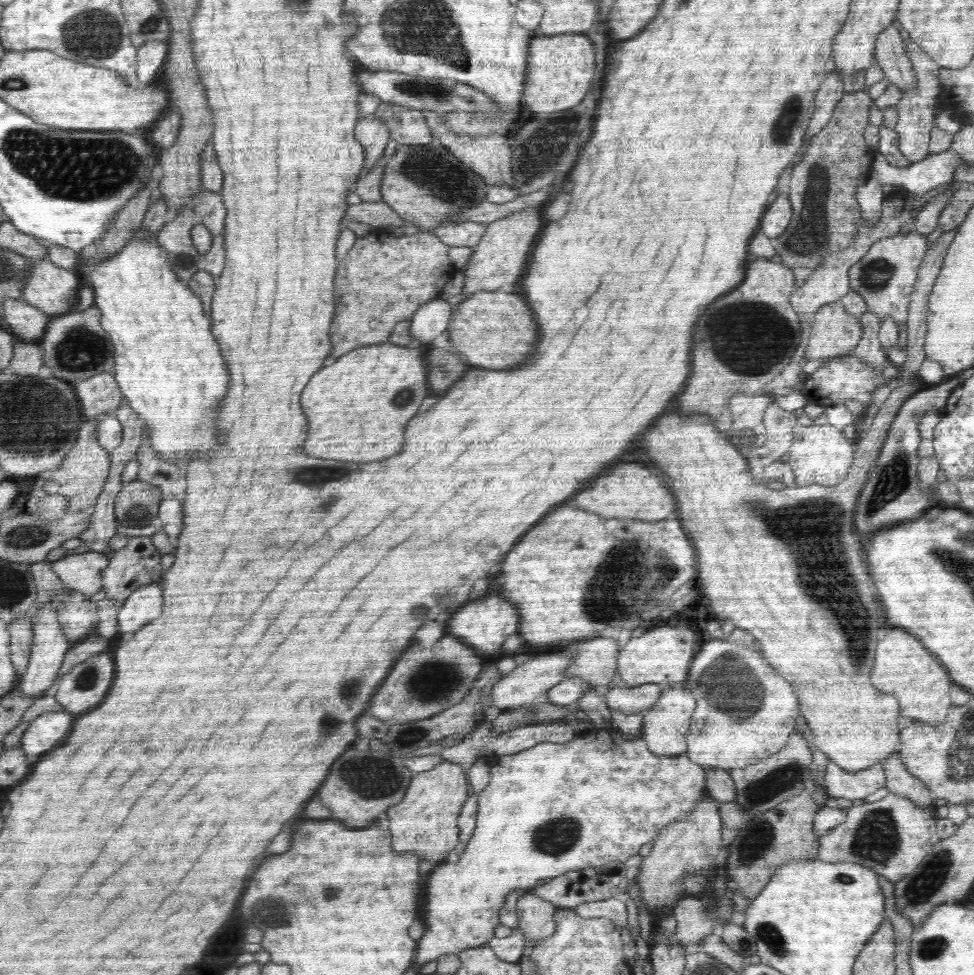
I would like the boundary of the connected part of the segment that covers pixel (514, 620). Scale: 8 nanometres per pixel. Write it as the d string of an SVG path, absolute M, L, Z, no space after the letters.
M486 593L481 599L475 599L463 604L457 611L450 615L448 622L448 634L456 637L465 645L476 648L478 656L489 656L494 652L499 652L502 643L513 633L519 630L518 622L520 616L514 608L512 602L505 597L496 594Z

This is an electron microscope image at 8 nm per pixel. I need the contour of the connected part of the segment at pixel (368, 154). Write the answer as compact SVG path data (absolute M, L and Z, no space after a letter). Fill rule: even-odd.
M375 114L359 118L355 126L355 139L364 149L364 166L360 175L370 172L384 157L386 143L390 139L388 127Z

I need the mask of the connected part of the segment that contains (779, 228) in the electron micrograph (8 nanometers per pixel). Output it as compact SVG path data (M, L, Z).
M778 192L776 198L774 198L774 202L770 204L768 212L764 212L759 232L770 239L778 238L790 226L792 216L793 210L789 201L789 194Z

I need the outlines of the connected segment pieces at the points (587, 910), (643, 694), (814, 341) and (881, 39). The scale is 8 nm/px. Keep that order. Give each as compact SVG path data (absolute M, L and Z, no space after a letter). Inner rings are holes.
M612 897L609 899L587 902L574 907L573 911L586 919L610 919L618 929L627 926L625 897Z
M642 684L638 687L614 688L604 694L607 706L623 714L639 714L650 710L663 694L656 684Z
M841 301L832 304L824 304L815 316L812 318L811 335L808 342L808 348L805 350L805 358L831 359L838 356L844 356L854 351L855 347L862 339L863 325L860 324L858 317L850 316Z
M893 25L877 36L875 58L885 74L885 79L897 86L900 92L908 92L916 86L916 75L912 69L912 61L906 53L905 42L902 41L900 31Z

